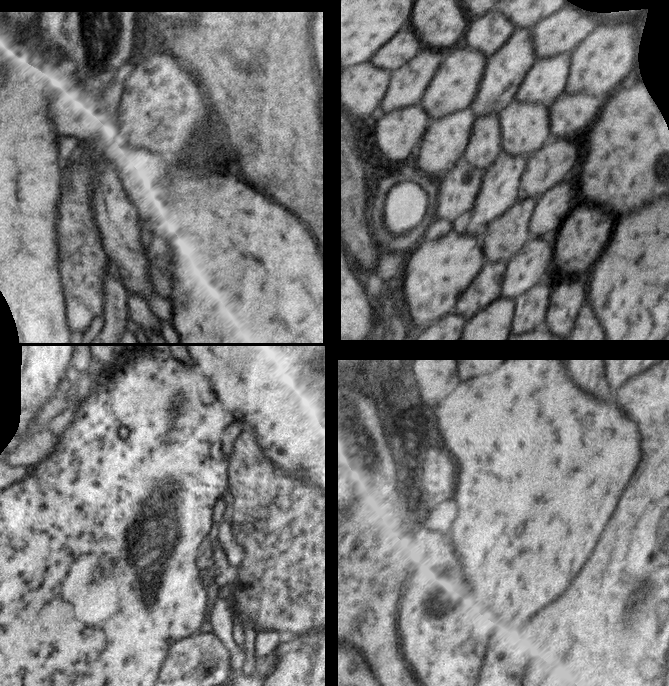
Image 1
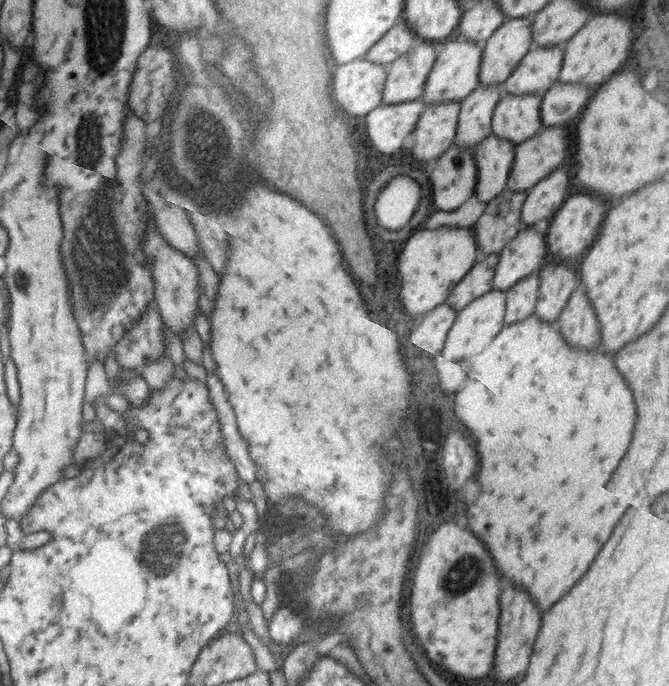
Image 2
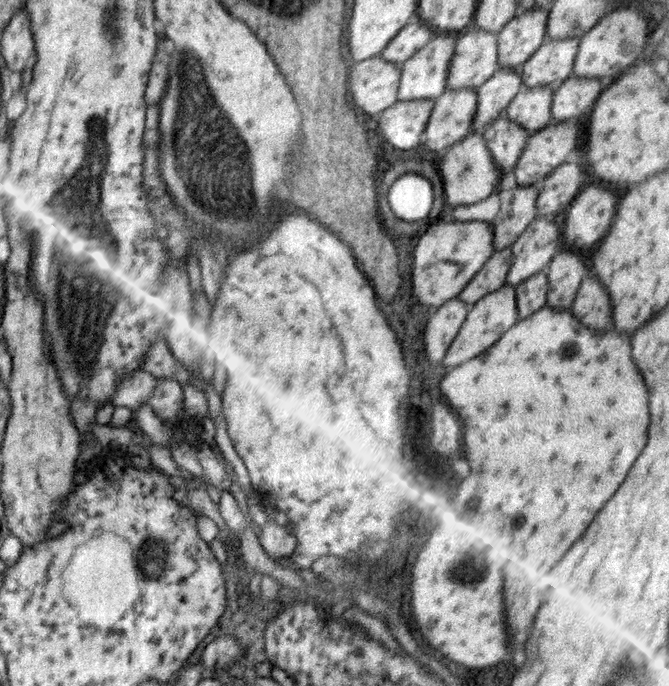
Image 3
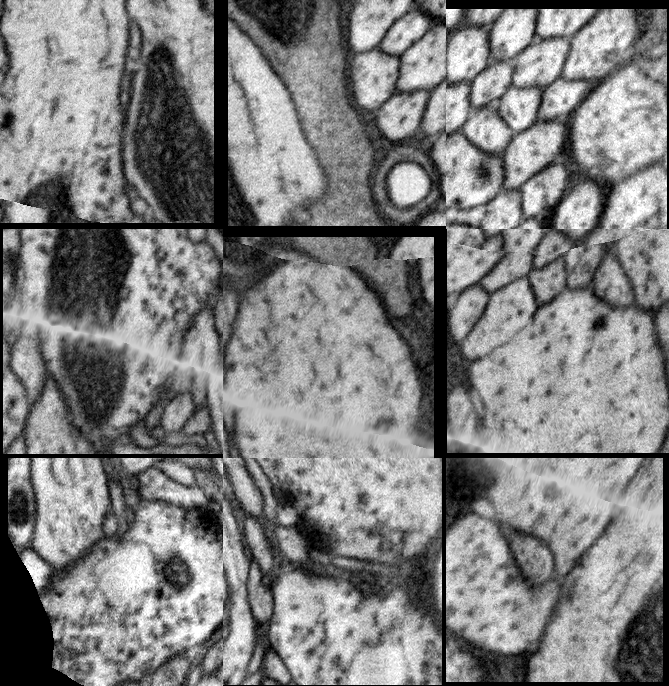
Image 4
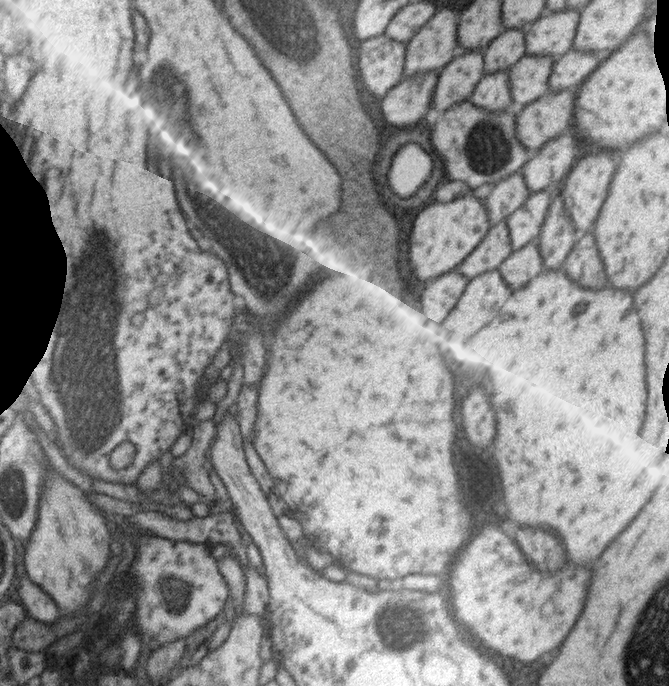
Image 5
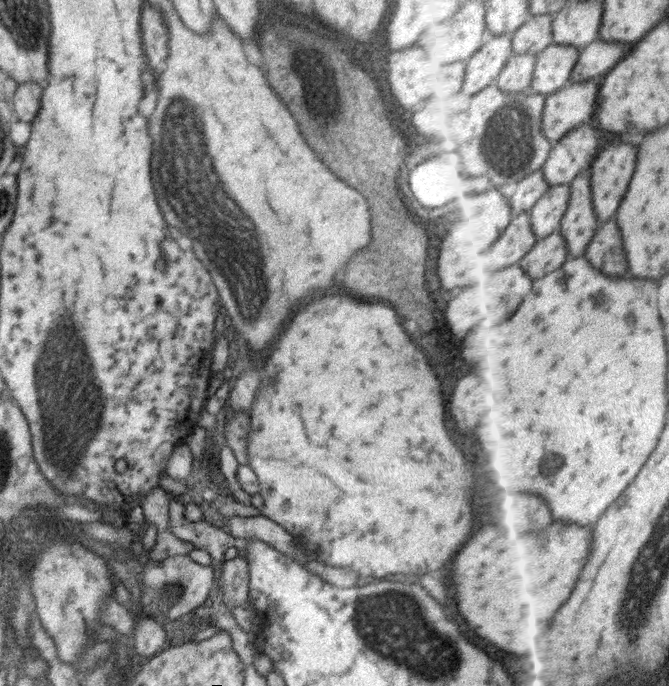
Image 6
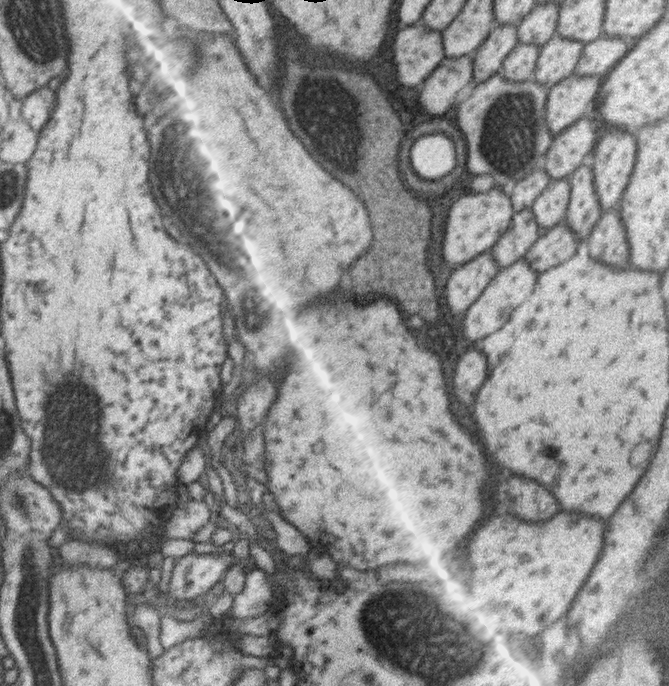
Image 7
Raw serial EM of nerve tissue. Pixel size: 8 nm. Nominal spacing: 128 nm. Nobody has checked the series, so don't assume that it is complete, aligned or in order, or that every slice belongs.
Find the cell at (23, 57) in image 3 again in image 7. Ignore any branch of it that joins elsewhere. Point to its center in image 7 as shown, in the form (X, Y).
(35, 108)

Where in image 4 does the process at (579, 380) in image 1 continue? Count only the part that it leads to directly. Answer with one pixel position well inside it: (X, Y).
(610, 283)

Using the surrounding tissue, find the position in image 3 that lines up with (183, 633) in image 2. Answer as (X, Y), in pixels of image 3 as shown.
(176, 629)

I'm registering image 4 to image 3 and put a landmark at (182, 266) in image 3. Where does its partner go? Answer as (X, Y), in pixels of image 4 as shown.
(199, 265)

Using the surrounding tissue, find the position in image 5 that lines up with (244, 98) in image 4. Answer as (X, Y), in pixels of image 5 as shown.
(241, 94)

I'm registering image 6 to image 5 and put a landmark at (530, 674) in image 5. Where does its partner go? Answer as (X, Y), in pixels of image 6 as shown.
(514, 673)

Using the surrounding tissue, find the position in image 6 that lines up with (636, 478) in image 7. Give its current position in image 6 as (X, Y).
(638, 474)

